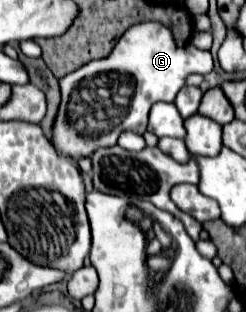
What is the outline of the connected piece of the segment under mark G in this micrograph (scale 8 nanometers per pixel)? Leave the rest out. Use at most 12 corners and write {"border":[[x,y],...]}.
{"border":[[158,22],[60,78],[60,156],[146,132],[212,54]]}

